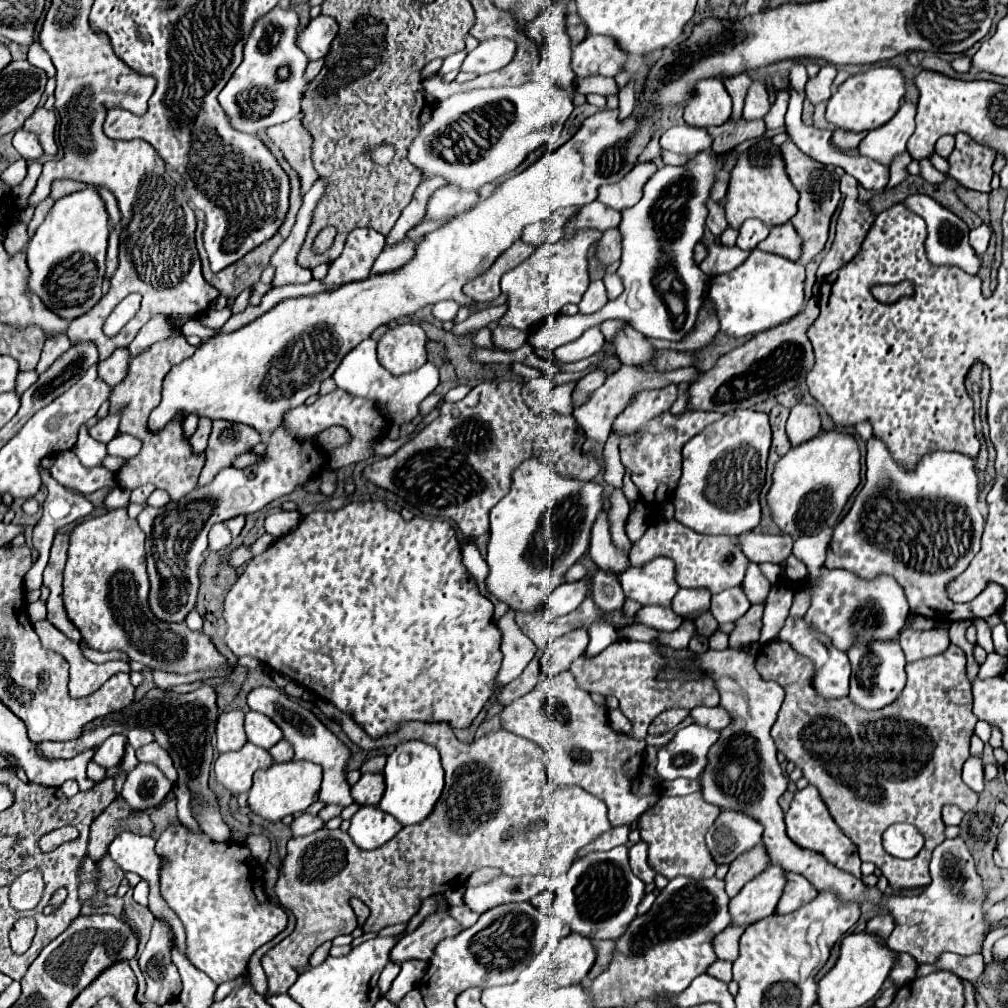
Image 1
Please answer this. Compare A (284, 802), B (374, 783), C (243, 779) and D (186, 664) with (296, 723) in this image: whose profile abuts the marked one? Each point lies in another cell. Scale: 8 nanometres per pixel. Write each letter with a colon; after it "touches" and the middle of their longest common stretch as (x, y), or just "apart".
A: touches (321, 772)
B: touches (351, 795)
C: apart
D: apart

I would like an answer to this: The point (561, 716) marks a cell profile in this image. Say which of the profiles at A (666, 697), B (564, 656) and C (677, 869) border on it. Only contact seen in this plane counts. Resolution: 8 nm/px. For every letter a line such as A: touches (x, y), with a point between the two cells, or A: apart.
A: touches (577, 683)
B: touches (554, 675)
C: touches (649, 808)

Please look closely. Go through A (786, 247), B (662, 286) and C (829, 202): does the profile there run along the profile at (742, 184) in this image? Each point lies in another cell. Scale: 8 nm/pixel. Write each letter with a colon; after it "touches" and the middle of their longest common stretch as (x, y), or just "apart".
A: touches (780, 224)
B: touches (754, 143)
C: touches (790, 181)

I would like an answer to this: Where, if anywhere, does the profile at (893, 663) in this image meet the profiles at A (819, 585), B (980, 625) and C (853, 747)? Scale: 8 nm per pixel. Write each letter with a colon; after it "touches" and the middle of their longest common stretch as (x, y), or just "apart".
A: touches (872, 641)
B: apart
C: touches (885, 705)

